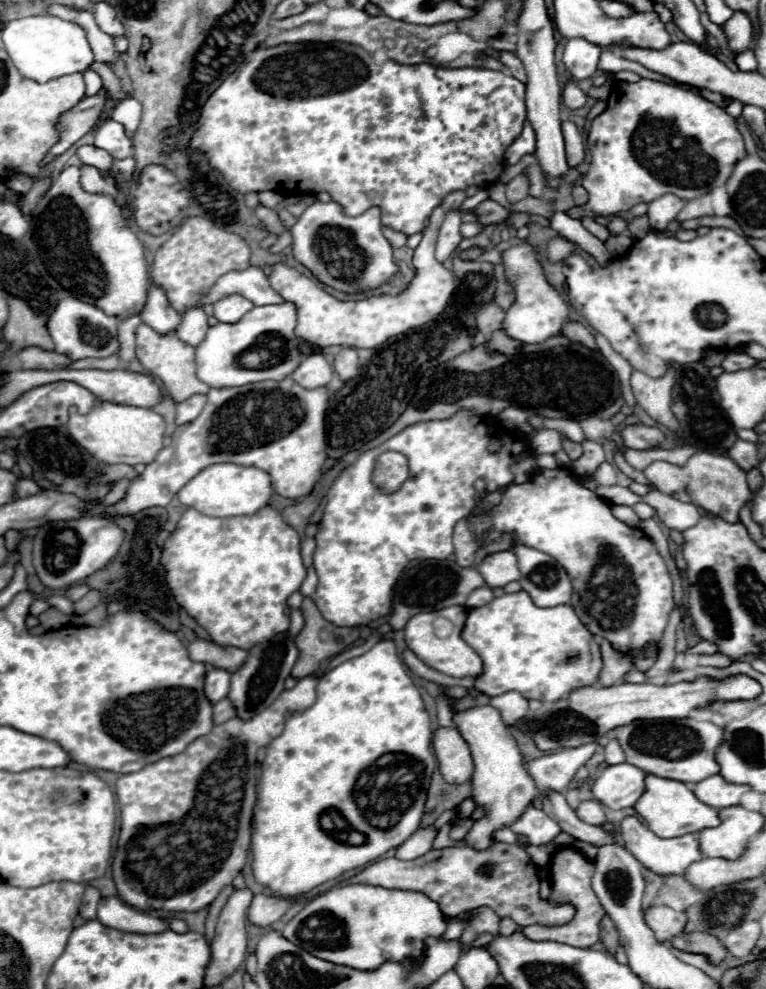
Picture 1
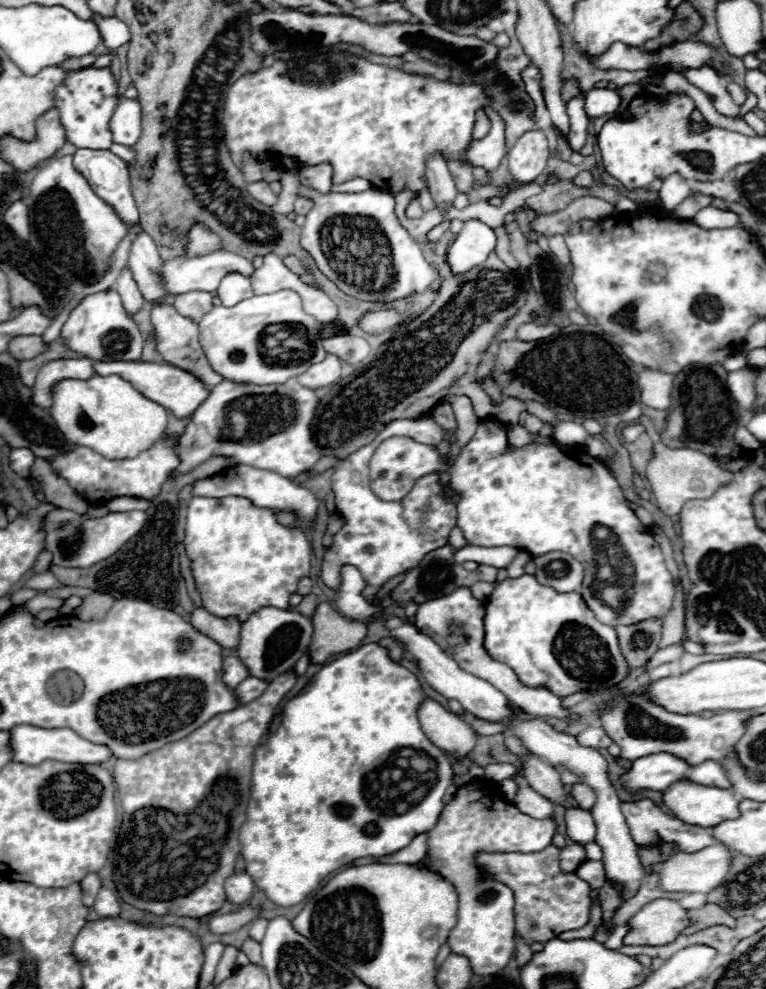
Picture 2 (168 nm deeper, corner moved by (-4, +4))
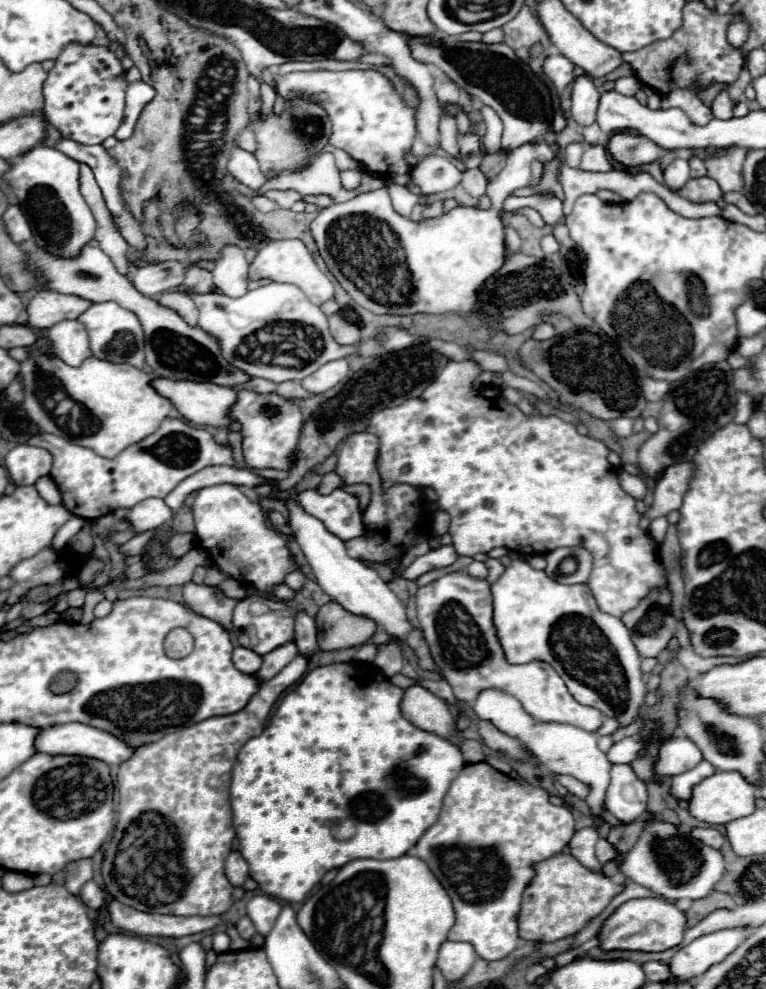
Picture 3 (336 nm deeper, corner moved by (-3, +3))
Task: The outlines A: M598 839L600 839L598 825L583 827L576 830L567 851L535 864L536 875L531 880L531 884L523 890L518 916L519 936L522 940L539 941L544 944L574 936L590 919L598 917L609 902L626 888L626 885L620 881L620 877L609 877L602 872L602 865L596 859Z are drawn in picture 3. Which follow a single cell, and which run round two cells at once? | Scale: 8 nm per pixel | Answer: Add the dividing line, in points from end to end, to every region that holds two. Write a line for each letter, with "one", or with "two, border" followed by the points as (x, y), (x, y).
A: two, border (566, 851), (588, 868), (601, 872)

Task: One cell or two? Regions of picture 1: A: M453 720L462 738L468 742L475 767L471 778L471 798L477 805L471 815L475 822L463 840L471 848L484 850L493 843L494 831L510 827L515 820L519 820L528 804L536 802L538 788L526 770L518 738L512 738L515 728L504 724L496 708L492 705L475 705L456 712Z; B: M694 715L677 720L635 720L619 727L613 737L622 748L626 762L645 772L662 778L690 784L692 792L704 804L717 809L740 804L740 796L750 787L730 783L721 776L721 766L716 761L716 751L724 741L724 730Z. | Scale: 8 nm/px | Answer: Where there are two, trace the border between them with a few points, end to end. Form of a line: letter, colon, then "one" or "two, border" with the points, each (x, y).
A: one
B: two, border (718, 773), (713, 773), (690, 784)

